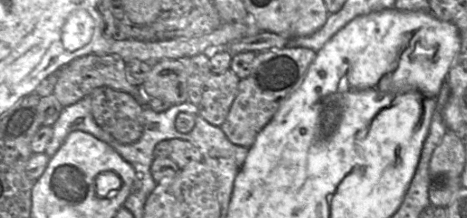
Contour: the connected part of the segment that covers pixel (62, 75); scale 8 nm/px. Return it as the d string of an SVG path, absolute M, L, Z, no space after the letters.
M88 54L77 58L59 69L59 76L53 94L63 107L72 105L82 98L90 95L95 89L109 87L114 90L126 92L134 98L144 99L141 87L131 85L125 74L126 62L113 54Z

